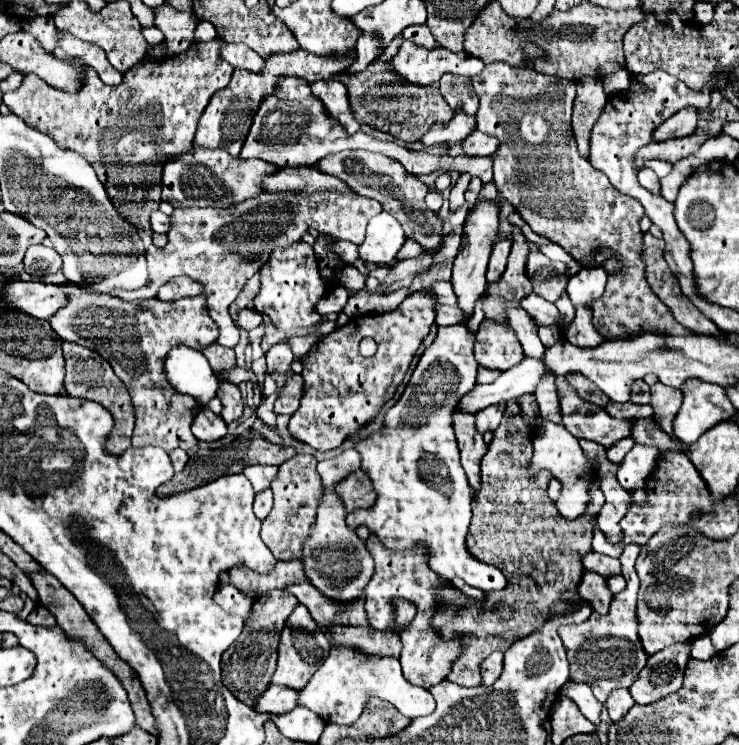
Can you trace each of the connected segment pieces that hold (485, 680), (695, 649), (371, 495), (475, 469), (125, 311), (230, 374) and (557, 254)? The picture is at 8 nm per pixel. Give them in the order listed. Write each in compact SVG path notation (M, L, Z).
M494 651L482 661L482 685L492 685L502 673L502 651Z
M708 635L698 637L696 641L690 641L690 657L692 657L692 659L706 661L706 659L710 659L712 655L716 655L716 649L714 649L714 645L712 645L712 641L710 641Z
M358 469L356 473L350 473L336 487L336 491L340 493L340 497L344 497L344 505L348 511L368 509L376 503L376 491L372 487L372 481L362 469Z
M456 413L456 419L452 421L452 427L454 427L454 435L456 435L456 441L458 441L458 447L460 447L460 463L468 475L468 483L472 487L472 491L476 493L480 489L480 461L486 453L486 443L482 439L480 433L476 433L476 427L472 425L472 421L476 419L476 415L472 417L464 417L464 413Z
M66 289L64 295L66 305L62 305L48 319L48 323L64 341L96 349L126 385L136 409L132 445L156 445L164 451L174 451L178 447L190 451L196 447L198 439L192 435L190 427L202 405L190 395L180 395L166 381L164 359L172 347L186 345L190 349L202 351L218 339L218 325L212 321L212 317L208 317L208 309L204 309L204 297L200 295L164 303L160 299L124 301L112 295L90 293L86 289Z
M234 366L228 371L223 371L220 375L220 378L236 385L239 385L241 382L250 380L253 383L254 387L256 387L258 382L255 378L252 379L252 376L255 376L252 370L249 371L247 368Z
M546 243L546 245L536 245L538 251L542 255L546 255L550 261L562 261L562 263L570 263L574 261L572 257L568 257L568 253L564 253L564 249L560 249L556 243Z

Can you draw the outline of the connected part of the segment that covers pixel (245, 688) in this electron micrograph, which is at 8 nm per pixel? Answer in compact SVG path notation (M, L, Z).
M268 591L266 595L260 595L260 599L254 601L250 615L244 621L242 635L224 651L222 655L222 683L230 689L234 697L238 697L242 703L254 707L258 697L270 687L270 677L276 669L278 659L278 639L280 631L284 629L284 621L292 613L292 609L298 605L296 597L288 591Z

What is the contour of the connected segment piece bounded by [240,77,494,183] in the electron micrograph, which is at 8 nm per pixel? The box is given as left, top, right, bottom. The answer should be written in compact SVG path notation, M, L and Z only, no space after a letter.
M294 77L280 79L280 85L276 87L276 93L272 97L266 97L254 117L254 123L250 127L250 133L244 141L244 147L240 151L240 159L262 159L266 163L272 163L276 167L312 167L320 159L324 159L330 153L340 153L346 149L364 149L364 151L378 151L384 153L398 163L402 163L412 175L420 177L422 181L428 179L430 171L436 167L456 169L458 173L468 171L472 177L480 177L482 183L492 183L492 161L494 157L432 157L426 151L408 151L406 147L400 147L390 141L374 139L362 131L348 135L336 121L330 117L324 117L324 109L320 109L320 101L312 97L310 85L304 85L304 81L296 81Z

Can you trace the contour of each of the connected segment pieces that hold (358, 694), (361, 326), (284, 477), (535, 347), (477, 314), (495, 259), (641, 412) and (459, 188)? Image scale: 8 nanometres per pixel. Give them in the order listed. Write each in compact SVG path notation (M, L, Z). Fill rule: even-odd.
M352 645L330 647L328 659L322 663L316 675L308 681L308 685L300 691L300 705L318 713L326 723L352 725L362 715L364 705L372 697L392 703L402 715L410 719L428 715L436 707L430 691L416 689L414 685L408 685L408 681L404 681L398 659L368 655L366 651Z
M416 291L390 313L350 319L346 325L326 335L314 353L306 353L300 359L304 365L304 397L300 409L290 417L290 435L308 443L316 451L330 451L368 425L378 415L380 407L394 397L416 355L416 349L428 335L430 325L434 323L434 303L434 297ZM358 331L362 331L362 339L372 337L378 343L374 359L360 355Z
M294 455L278 467L278 475L272 481L274 507L262 521L262 541L276 559L298 559L300 545L308 537L308 525L316 515L316 501L320 499L320 475L316 471L316 459L312 455Z
M508 309L508 323L512 323L512 327L518 333L518 339L524 347L524 355L526 357L544 357L544 345L538 339L538 329L536 329L536 321L532 321L532 317L524 311L524 309Z
M480 297L480 301L476 303L476 309L474 309L474 315L472 315L472 317L468 319L468 323L466 323L466 327L473 333L478 331L478 325L480 325L482 319L484 319L484 313L482 313L482 301L484 301L484 297Z
M500 239L500 241L494 243L490 263L488 263L488 273L486 273L488 281L498 281L500 273L504 273L506 259L508 259L508 253L510 253L510 245L512 245L510 239Z
M608 403L604 407L604 411L610 411L612 417L616 419L640 419L640 417L652 417L652 407L650 405L634 405L634 403L624 403L624 405L616 405L616 403Z
M457 181L451 189L449 197L451 212L454 212L465 203L465 191L468 184L469 182Z

